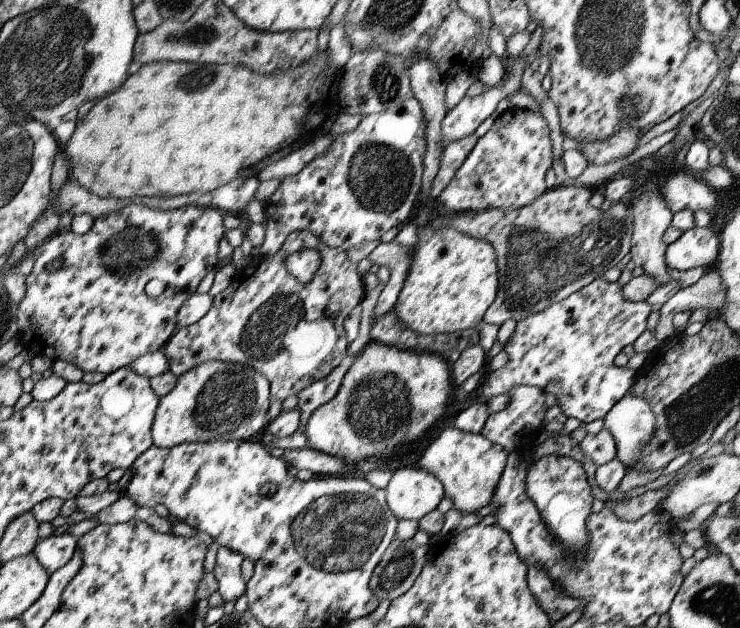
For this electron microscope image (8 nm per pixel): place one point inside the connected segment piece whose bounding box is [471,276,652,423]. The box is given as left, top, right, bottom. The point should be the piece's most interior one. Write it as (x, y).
(568, 349)

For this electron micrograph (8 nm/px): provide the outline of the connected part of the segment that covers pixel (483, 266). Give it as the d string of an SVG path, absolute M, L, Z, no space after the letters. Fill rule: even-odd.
M444 226L432 231L424 229L413 249L408 276L393 308L401 322L421 335L444 335L478 327L498 294L500 274L494 247L484 239L458 232L452 226Z

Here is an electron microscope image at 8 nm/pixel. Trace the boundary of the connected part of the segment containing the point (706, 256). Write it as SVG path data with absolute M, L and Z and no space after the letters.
M693 227L683 232L676 242L667 245L664 260L669 268L676 270L709 270L715 267L720 249L716 232L708 227Z

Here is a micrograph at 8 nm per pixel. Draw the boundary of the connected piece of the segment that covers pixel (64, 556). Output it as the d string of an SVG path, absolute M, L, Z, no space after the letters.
M64 533L40 540L32 553L51 575L72 560L77 546L78 540L71 534Z

